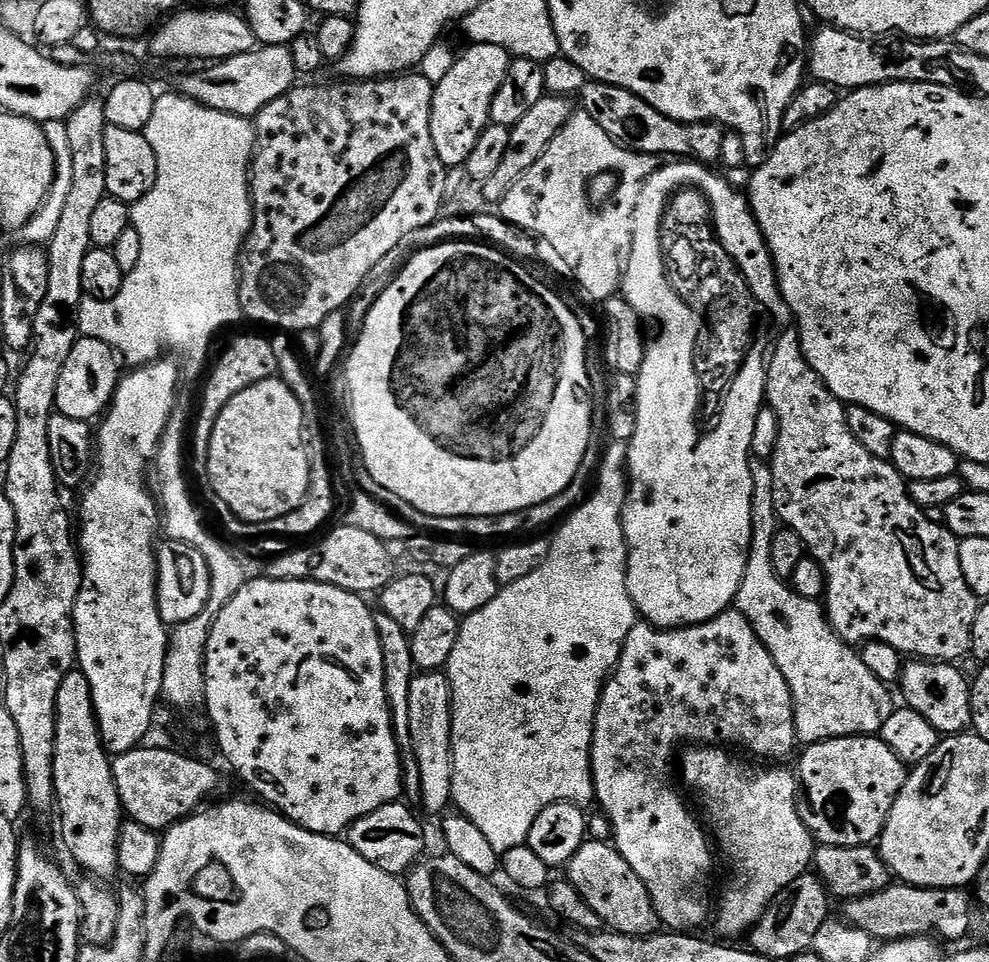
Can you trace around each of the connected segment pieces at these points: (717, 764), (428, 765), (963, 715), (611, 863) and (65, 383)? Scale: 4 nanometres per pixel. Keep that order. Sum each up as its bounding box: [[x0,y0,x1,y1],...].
[[678,746,814,936],[410,671,454,817],[898,659,972,734],[567,843,658,936],[56,335,122,421]]

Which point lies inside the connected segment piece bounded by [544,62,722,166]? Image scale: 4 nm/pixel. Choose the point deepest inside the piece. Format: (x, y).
(634, 124)

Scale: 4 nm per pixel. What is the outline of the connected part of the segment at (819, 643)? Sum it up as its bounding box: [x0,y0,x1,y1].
[734,459,894,745]

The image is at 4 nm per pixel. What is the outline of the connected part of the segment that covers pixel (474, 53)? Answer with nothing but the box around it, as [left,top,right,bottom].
[430,43,514,170]

